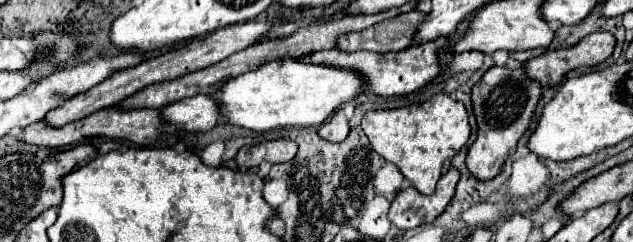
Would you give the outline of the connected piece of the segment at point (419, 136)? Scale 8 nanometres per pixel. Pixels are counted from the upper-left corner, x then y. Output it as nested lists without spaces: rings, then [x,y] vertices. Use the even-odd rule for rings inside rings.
[[[443,92],[421,104],[393,110],[371,110],[363,116],[361,128],[371,142],[371,148],[387,162],[395,164],[401,174],[423,194],[431,194],[435,190],[443,162],[451,160],[471,134],[465,106]]]

